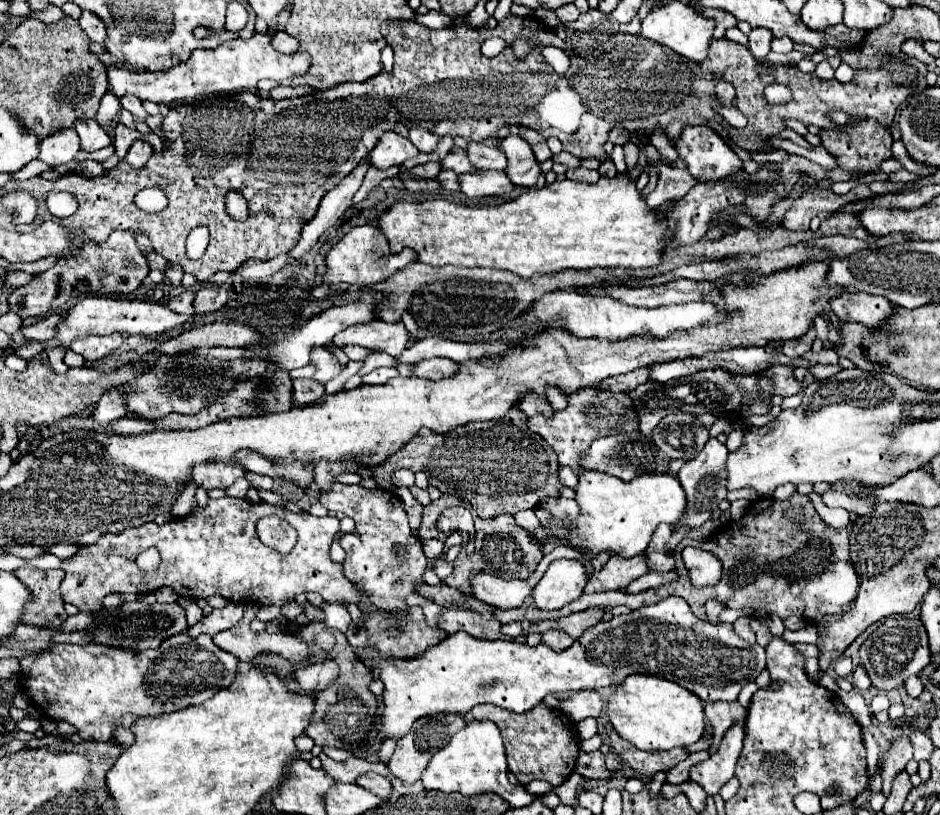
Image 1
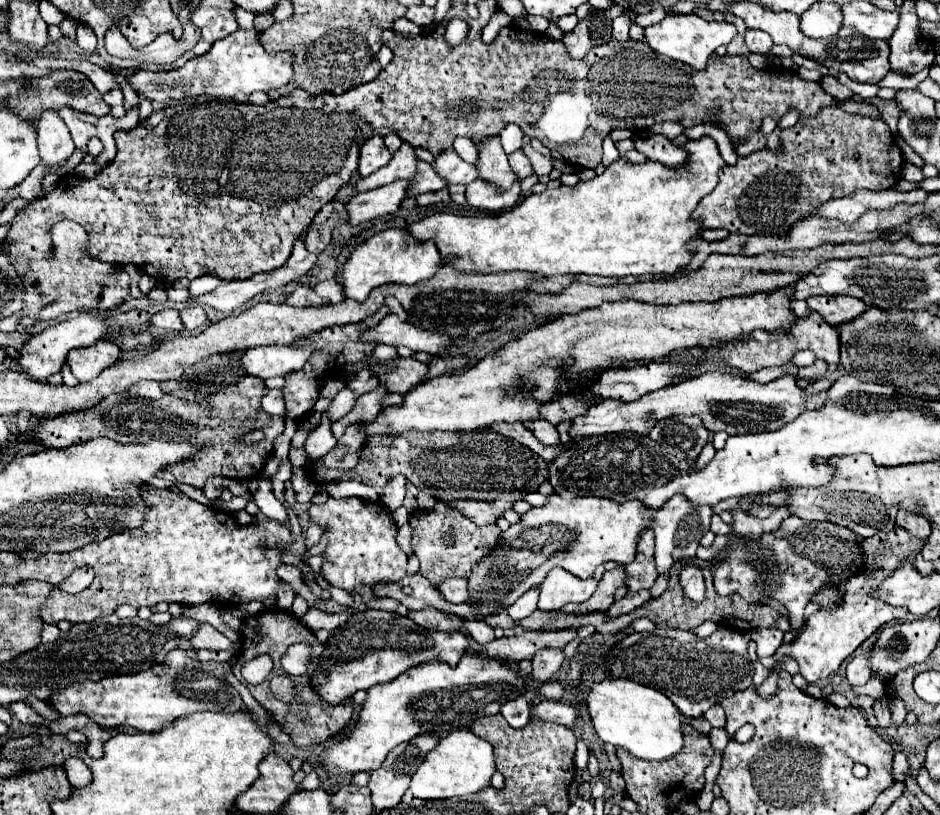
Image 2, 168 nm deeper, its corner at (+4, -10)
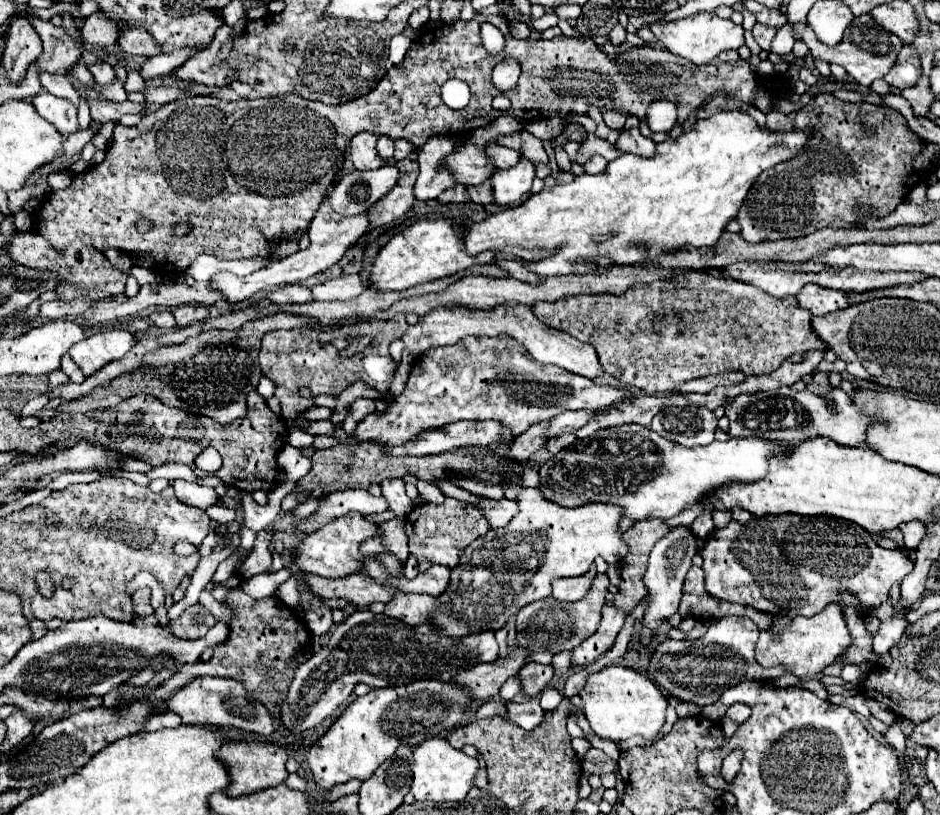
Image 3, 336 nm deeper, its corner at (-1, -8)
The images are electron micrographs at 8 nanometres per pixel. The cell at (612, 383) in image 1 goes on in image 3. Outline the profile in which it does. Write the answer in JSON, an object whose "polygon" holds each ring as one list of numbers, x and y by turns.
{"polygon":[[548,422,534,424,534,426,530,426,528,432,524,432,522,436,518,436,512,442,512,446,510,446,508,458,516,460,516,462,528,462,530,454,534,454,536,450,544,448,544,430,546,430,546,424]]}

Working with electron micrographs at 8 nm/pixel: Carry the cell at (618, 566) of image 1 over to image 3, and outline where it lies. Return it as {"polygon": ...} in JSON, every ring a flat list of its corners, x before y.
{"polygon":[[596,574,588,594,578,602,562,604,554,598,544,598,544,600,524,606,516,614,516,642,518,642,518,646,526,646,532,652,546,650,552,654,558,654,564,650,574,650,584,638,594,634,594,630,598,628,600,610,606,604,606,596,608,596,608,584,610,584,610,580,606,574]]}

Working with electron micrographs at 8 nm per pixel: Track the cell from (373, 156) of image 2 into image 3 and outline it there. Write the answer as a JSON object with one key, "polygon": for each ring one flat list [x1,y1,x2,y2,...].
{"polygon":[[360,132,350,140,348,154,356,170,376,170,384,164,384,160,376,152,376,136,370,132]]}

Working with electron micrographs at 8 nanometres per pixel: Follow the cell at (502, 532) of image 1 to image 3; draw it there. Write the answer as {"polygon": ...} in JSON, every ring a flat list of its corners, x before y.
{"polygon":[[446,498,444,504,422,504,414,506,406,516,406,534,410,542,410,554,418,560,418,568,428,570,434,564,442,564,448,568,458,566,458,558,462,550,476,540,478,536,488,532,488,522,480,514,480,508,462,500]]}

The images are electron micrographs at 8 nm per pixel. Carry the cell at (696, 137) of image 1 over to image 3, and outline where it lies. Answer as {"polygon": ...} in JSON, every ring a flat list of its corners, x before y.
{"polygon":[[638,128,622,130,614,148,620,150,620,152,630,152,630,154,636,154,636,156,646,156,646,158,656,156,656,144,650,138,644,138]]}

